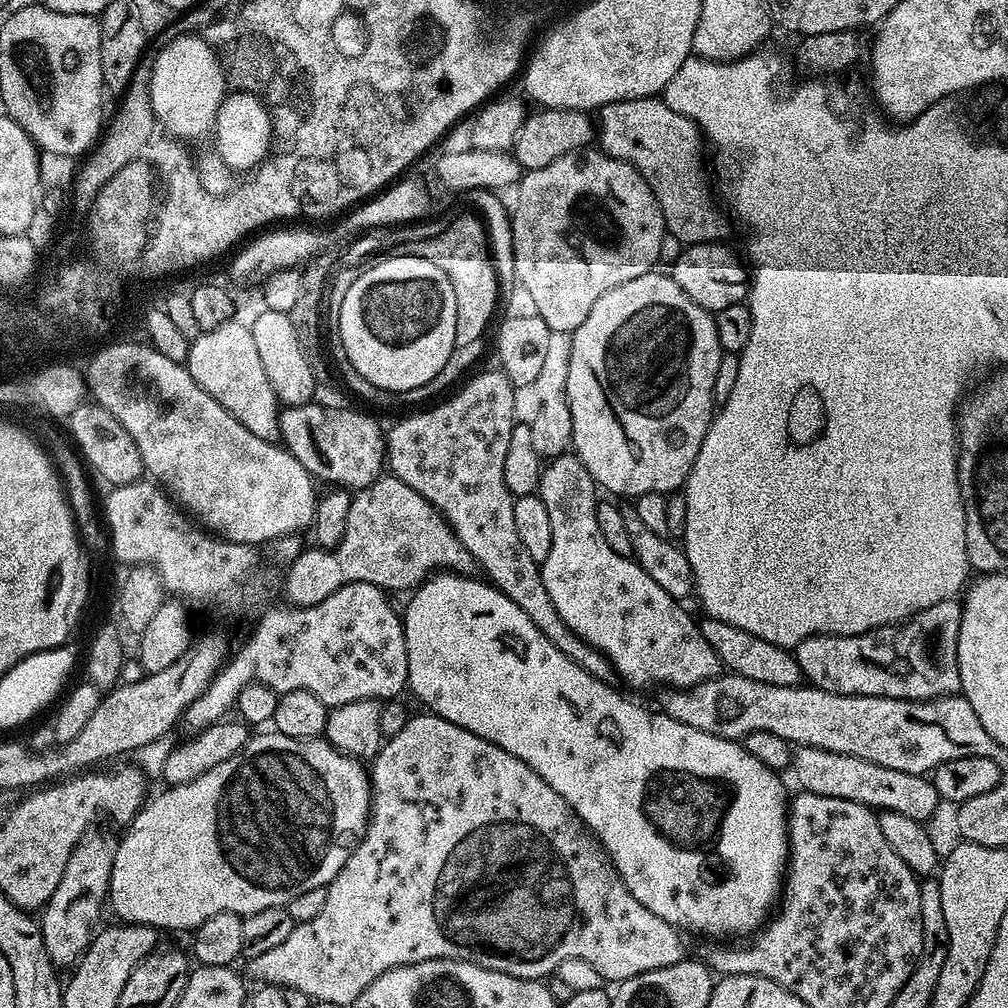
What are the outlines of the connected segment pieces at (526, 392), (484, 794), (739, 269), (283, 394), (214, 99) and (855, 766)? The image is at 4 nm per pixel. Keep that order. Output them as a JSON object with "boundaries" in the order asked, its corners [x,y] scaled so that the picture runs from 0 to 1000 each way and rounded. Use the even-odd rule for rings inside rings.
{"boundaries":[[[[560,328],[548,329],[537,370],[526,379],[526,383],[511,385],[511,415],[514,419],[521,419],[527,423],[527,430],[530,434],[530,446],[540,456],[561,451],[566,445],[568,416],[565,415],[563,392],[561,391],[566,346],[566,330]]],[[[432,708],[421,709],[425,710],[406,709],[403,720],[399,720],[399,724],[395,724],[395,728],[386,730],[380,735],[377,745],[373,747],[367,758],[369,805],[365,811],[365,821],[361,824],[361,830],[359,830],[357,836],[353,838],[353,842],[347,847],[347,851],[343,851],[339,863],[335,863],[333,870],[324,877],[325,886],[323,887],[323,895],[320,897],[319,904],[316,905],[315,911],[308,911],[308,915],[294,917],[293,920],[291,920],[288,931],[284,931],[284,935],[279,935],[277,938],[272,938],[272,942],[267,942],[264,946],[256,946],[256,950],[248,953],[248,960],[250,960],[251,966],[255,968],[255,973],[263,976],[274,976],[277,980],[281,981],[299,983],[304,986],[310,994],[327,994],[330,998],[337,998],[337,996],[347,998],[363,983],[367,978],[367,974],[374,972],[383,962],[394,960],[395,958],[403,958],[411,954],[434,952],[435,950],[465,952],[474,958],[478,958],[482,962],[506,966],[515,972],[535,973],[547,969],[558,954],[562,954],[563,952],[576,952],[577,954],[585,954],[585,958],[589,958],[589,962],[593,962],[595,971],[599,974],[603,974],[603,972],[608,972],[608,974],[624,972],[633,966],[641,966],[645,962],[657,962],[661,958],[669,958],[674,952],[680,951],[681,944],[679,944],[678,933],[680,930],[676,928],[668,917],[661,915],[657,911],[653,911],[653,907],[641,903],[641,899],[637,899],[637,895],[633,895],[633,891],[629,891],[629,887],[625,887],[625,883],[619,877],[617,870],[612,867],[611,860],[607,857],[607,852],[603,850],[602,845],[600,845],[594,833],[592,833],[591,828],[576,815],[571,805],[563,799],[562,792],[558,792],[558,788],[554,788],[554,784],[550,784],[542,776],[538,776],[538,772],[534,772],[534,768],[530,768],[530,764],[526,760],[522,760],[522,756],[518,756],[514,752],[510,752],[510,748],[506,748],[502,744],[490,740],[490,736],[486,736],[482,732],[474,732],[470,728],[466,728],[466,724],[462,724],[458,720],[450,720],[450,716],[442,716],[442,712],[438,712],[438,710]]],[[[718,240],[705,242],[685,242],[665,262],[665,273],[692,304],[707,312],[720,308],[720,304],[735,301],[741,295],[744,285],[744,270],[735,258],[718,243]]],[[[258,308],[254,318],[248,321],[252,331],[252,343],[256,347],[256,356],[264,366],[264,375],[268,375],[268,383],[272,383],[272,391],[279,402],[291,405],[311,400],[315,380],[309,369],[304,351],[301,350],[300,339],[296,339],[296,331],[292,328],[286,311],[276,308]]],[[[193,34],[166,41],[150,64],[150,103],[159,124],[179,139],[196,137],[213,126],[219,101],[218,73],[212,63],[215,54]]],[[[794,740],[787,745],[784,766],[790,769],[793,781],[799,786],[851,796],[866,804],[899,808],[899,812],[914,815],[921,814],[934,796],[931,784],[920,769],[883,764],[883,760],[871,760],[871,756],[863,756],[859,752],[831,748],[808,740]]]]}

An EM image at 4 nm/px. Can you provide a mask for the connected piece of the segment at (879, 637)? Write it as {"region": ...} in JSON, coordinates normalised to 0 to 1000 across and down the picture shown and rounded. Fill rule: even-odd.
{"region":[[[951,594],[936,595],[911,609],[901,612],[892,619],[876,619],[873,623],[864,623],[853,631],[805,631],[788,644],[790,656],[794,658],[797,674],[807,683],[820,687],[830,687],[840,690],[878,690],[888,694],[930,694],[933,690],[947,690],[952,687],[952,666],[950,665],[950,625],[954,621],[954,599]]]}

